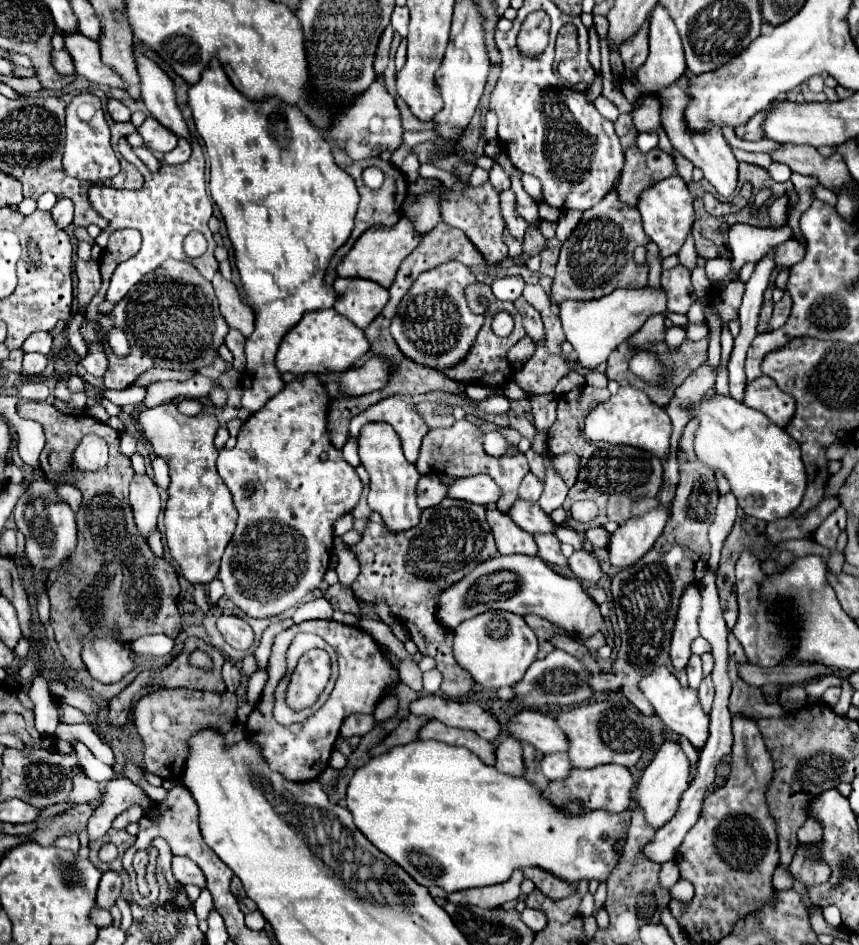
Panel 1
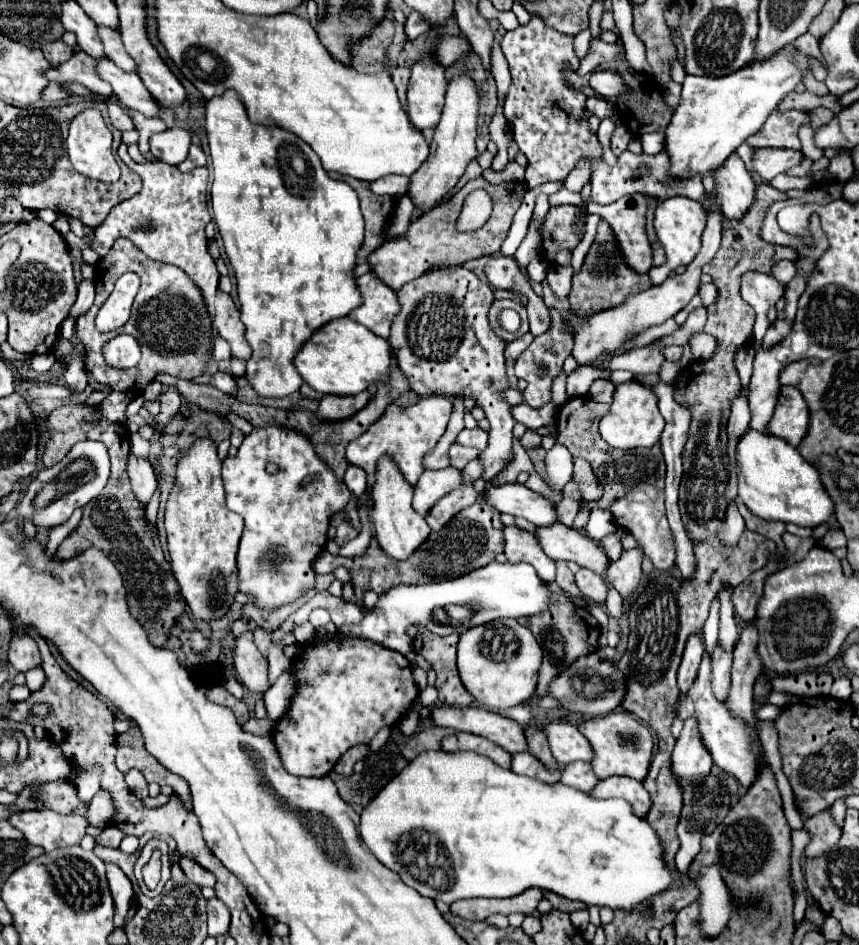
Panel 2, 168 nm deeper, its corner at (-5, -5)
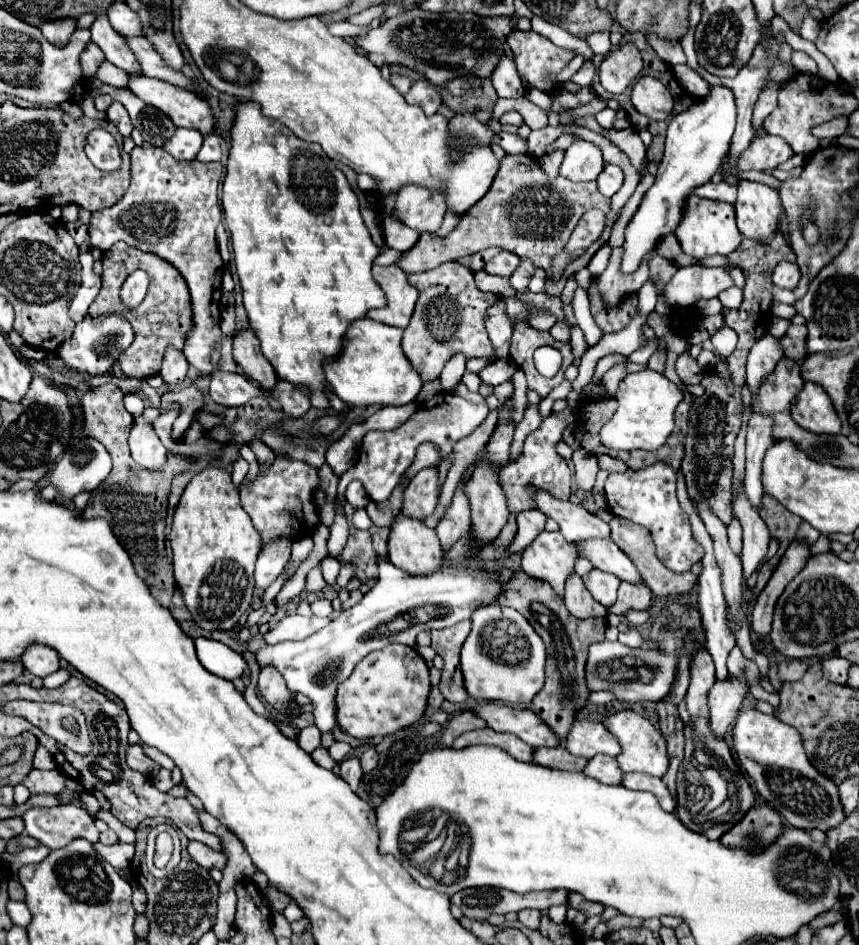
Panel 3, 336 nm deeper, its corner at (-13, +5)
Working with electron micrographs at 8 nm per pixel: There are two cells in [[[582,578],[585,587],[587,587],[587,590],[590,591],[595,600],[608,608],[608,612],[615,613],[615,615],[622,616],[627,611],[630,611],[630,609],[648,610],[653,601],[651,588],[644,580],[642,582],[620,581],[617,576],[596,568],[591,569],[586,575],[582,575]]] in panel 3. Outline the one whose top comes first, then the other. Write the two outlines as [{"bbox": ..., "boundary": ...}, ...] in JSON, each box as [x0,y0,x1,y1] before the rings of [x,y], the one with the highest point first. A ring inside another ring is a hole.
[{"bbox":[582,568,621,608],"boundary":[[[593,568],[582,575],[583,583],[591,595],[598,603],[601,603],[606,608],[611,608],[611,605],[617,601],[618,590],[621,581],[617,576]]]},{"bbox":[608,581,653,616],"boundary":[[[621,581],[617,601],[608,608],[608,612],[622,616],[630,609],[648,610],[653,601],[653,594],[647,582]]]}]

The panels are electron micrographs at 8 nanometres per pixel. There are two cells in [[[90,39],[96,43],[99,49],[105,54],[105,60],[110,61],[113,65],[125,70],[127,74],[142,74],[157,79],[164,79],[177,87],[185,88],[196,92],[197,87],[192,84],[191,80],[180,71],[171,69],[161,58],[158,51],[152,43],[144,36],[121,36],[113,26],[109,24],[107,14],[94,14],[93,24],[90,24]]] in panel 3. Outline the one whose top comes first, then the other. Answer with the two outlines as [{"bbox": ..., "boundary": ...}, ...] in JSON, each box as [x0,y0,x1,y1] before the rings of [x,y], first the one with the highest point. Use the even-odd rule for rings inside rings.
[{"bbox":[90,14,142,74],"boundary":[[[94,14],[93,24],[90,24],[90,39],[103,51],[106,61],[117,65],[127,74],[142,74],[133,51],[130,51],[124,36],[109,24],[107,14]]]},{"bbox":[124,36,197,92],"boundary":[[[124,36],[125,41],[137,59],[142,75],[164,79],[177,87],[196,92],[197,87],[180,71],[171,69],[161,58],[152,43],[144,36]]]}]

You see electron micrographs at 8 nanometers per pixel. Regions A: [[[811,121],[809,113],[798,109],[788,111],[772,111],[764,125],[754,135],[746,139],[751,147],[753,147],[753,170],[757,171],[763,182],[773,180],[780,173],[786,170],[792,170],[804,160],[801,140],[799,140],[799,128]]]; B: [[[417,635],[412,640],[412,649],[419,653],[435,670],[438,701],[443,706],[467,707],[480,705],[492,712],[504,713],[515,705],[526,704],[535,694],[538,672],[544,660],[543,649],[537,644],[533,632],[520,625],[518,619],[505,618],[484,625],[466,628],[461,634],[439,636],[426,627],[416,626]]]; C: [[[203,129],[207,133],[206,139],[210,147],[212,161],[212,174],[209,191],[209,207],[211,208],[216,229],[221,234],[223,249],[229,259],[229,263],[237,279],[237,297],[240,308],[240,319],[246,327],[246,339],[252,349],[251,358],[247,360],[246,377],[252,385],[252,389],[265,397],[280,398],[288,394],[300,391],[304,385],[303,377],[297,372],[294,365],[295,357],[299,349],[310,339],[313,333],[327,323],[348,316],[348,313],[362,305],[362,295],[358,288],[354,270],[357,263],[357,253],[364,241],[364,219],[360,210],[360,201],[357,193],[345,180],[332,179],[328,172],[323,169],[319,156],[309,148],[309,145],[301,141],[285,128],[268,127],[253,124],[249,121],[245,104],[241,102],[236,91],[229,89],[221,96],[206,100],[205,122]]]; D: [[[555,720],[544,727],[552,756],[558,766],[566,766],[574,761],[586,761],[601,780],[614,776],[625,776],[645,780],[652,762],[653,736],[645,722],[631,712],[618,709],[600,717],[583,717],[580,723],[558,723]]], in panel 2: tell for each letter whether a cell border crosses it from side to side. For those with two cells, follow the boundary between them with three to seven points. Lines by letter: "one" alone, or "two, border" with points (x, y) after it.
A: two, border (755, 149), (759, 147), (780, 147), (800, 151)
B: two, border (460, 634), (457, 642), (455, 663), (462, 685), (475, 704)
C: one
D: two, border (577, 723), (578, 730), (588, 741), (593, 753), (592, 759), (589, 761)

